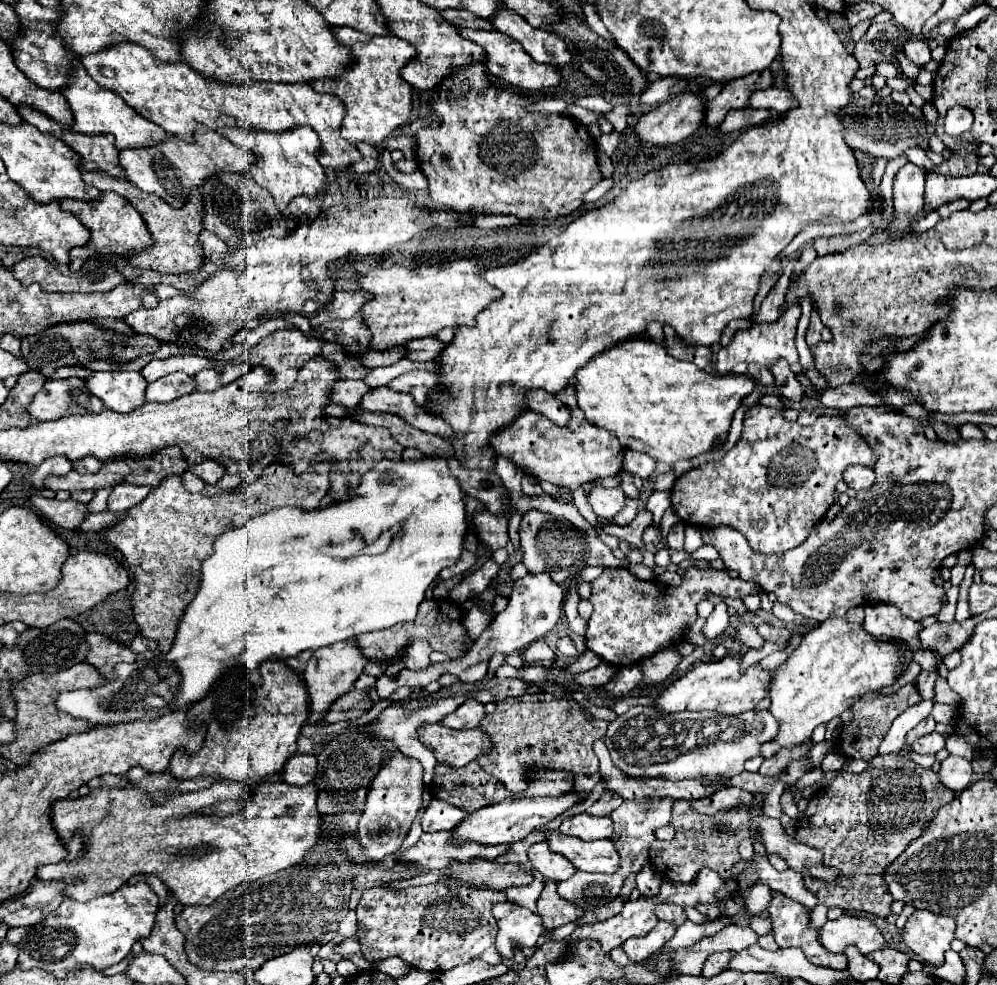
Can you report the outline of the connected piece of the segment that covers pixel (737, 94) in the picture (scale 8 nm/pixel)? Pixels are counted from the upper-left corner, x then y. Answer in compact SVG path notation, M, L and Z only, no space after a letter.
M764 69L764 71L756 71L752 75L738 77L738 79L724 83L722 93L716 99L708 101L706 123L710 127L718 127L730 109L748 107L748 99L752 91L772 87L772 81L774 81L774 73L770 69Z

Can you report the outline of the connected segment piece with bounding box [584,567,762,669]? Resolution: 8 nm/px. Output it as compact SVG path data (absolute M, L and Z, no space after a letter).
M606 567L602 575L592 581L590 603L594 605L594 613L584 635L586 647L616 669L636 665L642 659L684 641L684 631L690 629L698 617L696 605L706 599L706 595L744 599L746 595L760 593L762 587L758 587L758 583L732 579L724 569L688 567L680 585L664 585L660 581L638 579L624 567Z

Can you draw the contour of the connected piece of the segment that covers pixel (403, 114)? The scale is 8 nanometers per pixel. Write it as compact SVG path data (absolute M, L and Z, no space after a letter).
M336 27L334 35L340 43L352 49L354 65L338 79L322 79L312 83L312 87L318 93L336 95L344 103L346 117L342 125L342 137L348 143L380 145L384 139L394 135L396 129L404 127L410 117L414 87L402 79L400 69L416 57L416 49L396 35L366 35L348 27Z

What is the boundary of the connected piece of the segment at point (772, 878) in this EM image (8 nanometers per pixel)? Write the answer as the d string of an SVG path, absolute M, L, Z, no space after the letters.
M752 857L752 865L746 869L746 873L756 871L760 875L758 883L764 883L772 887L774 891L780 891L782 895L788 895L788 899L796 899L796 903L808 907L812 911L818 905L818 899L814 893L810 893L804 885L804 877L792 869L776 871L766 857Z

